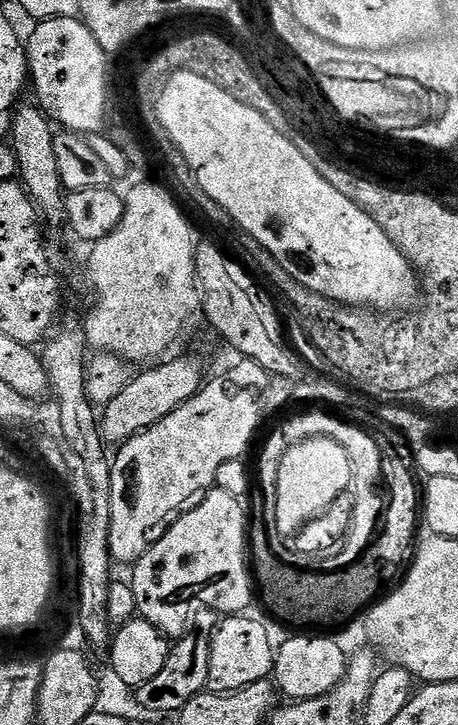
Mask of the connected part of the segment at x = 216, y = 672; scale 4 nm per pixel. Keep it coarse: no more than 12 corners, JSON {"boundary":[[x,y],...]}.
{"boundary":[[248,614],[210,637],[207,691],[237,692],[274,672],[274,644]]}

